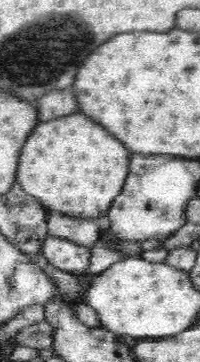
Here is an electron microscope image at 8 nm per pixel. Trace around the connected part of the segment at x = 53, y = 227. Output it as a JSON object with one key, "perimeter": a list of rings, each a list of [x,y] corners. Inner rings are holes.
{"perimeter":[[[55,211],[49,212],[47,216],[47,231],[49,236],[71,240],[74,244],[84,245],[85,247],[92,247],[102,232],[96,223],[96,219],[72,218]]]}

